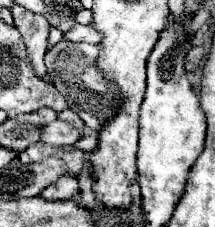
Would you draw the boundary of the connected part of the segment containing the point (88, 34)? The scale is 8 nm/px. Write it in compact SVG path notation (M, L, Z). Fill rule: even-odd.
M74 26L70 32L64 34L64 38L72 40L72 42L98 44L100 42L100 32L96 32L96 28L90 28L90 26Z

